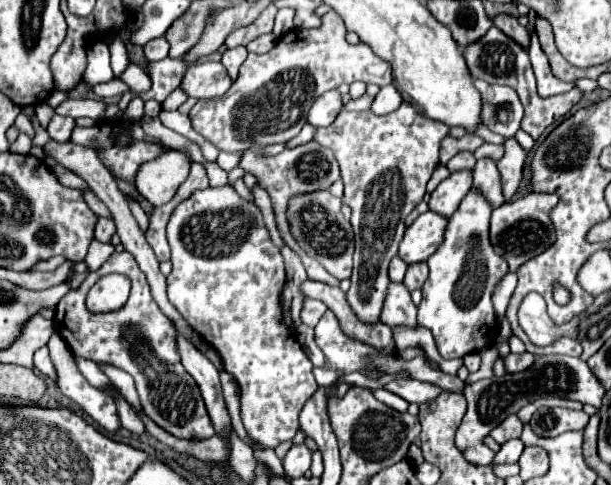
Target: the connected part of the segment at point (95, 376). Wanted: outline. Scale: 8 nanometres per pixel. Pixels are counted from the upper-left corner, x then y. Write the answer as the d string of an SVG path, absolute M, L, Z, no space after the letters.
M73 357L75 359L75 365L79 369L79 373L93 385L93 387L101 387L101 385L109 385L111 381L99 371L99 367L89 361L89 359L83 359L83 357Z

